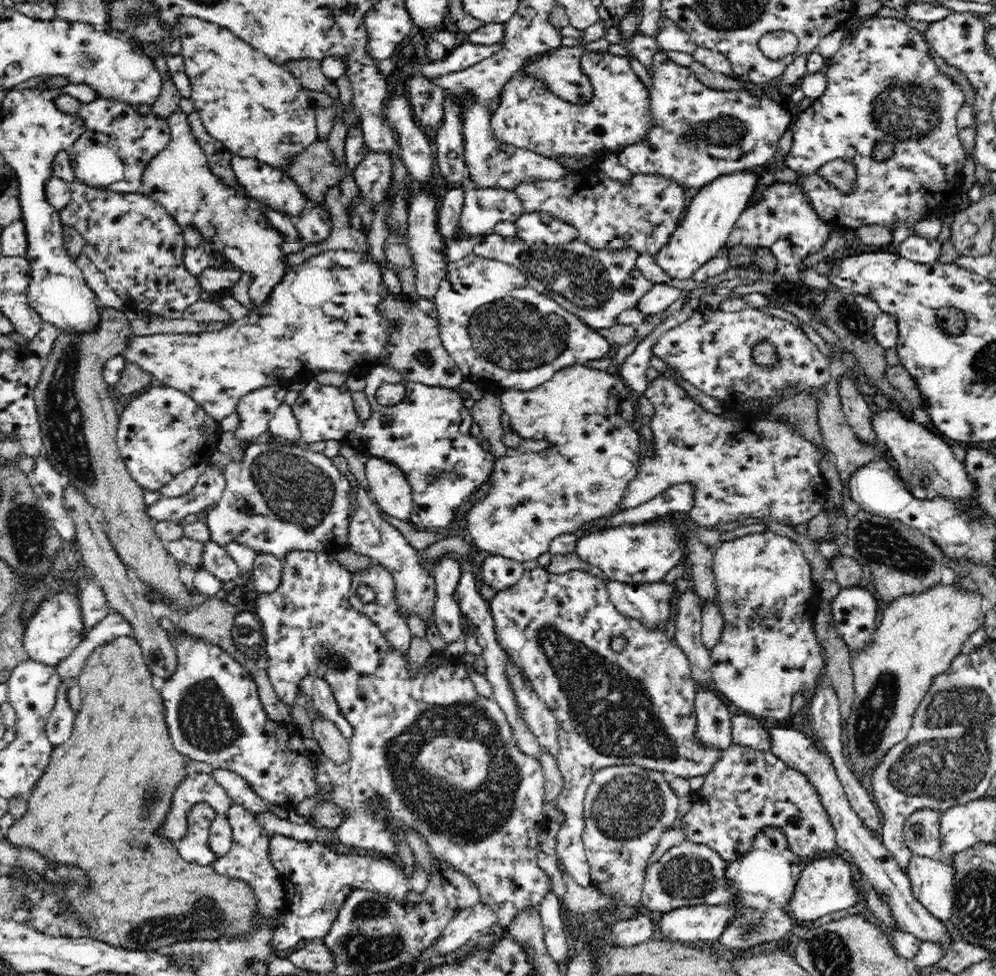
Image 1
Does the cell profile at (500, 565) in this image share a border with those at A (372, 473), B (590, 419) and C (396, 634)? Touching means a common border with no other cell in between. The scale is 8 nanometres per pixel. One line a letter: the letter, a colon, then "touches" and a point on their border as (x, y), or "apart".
A: apart
B: touches (506, 557)
C: apart

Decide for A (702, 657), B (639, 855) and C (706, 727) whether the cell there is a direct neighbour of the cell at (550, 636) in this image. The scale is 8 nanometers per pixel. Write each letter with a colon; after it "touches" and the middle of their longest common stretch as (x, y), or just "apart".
A: touches (688, 662)
B: touches (584, 797)
C: touches (696, 726)

